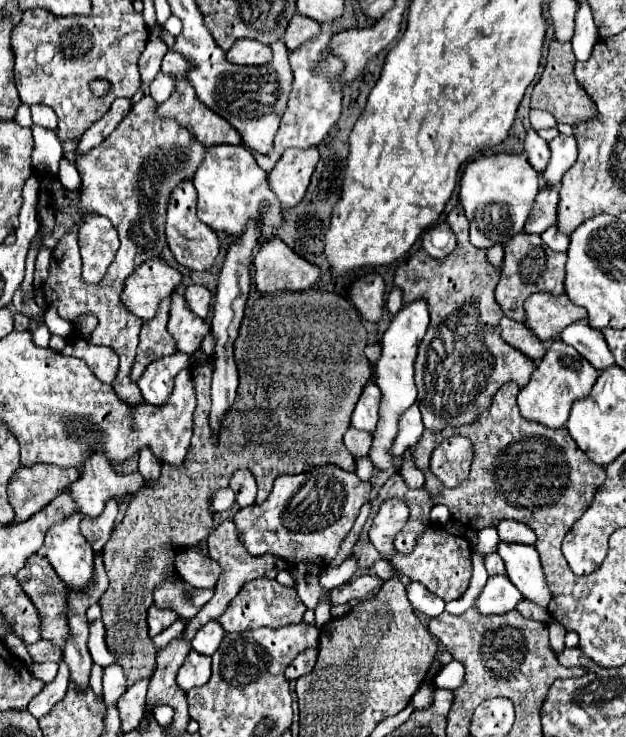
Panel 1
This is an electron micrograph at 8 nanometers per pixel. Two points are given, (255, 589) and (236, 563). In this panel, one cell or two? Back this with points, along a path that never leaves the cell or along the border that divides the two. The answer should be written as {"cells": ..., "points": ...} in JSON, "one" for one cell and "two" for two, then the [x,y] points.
{"cells":"two","points":[[217,620],[226,611],[230,602],[236,597],[236,594],[240,592],[246,582],[261,577],[276,579]]}

